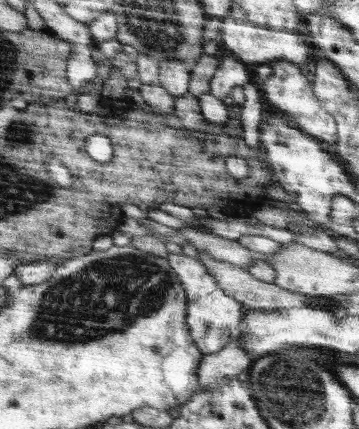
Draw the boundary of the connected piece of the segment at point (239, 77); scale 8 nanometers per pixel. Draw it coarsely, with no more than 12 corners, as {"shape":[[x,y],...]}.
{"shape":[[222,54],[209,93],[228,102],[249,81],[244,63]]}

